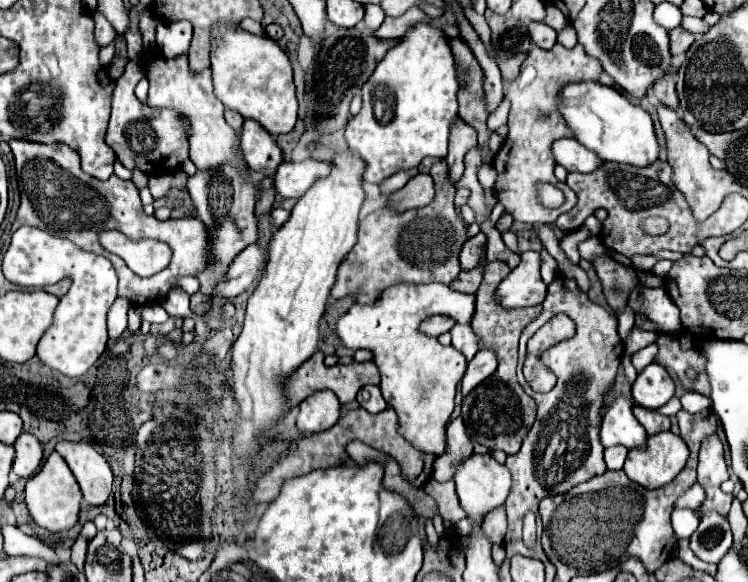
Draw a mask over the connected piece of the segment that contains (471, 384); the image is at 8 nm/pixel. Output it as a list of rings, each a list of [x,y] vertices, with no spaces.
[[[482,349],[468,363],[468,371],[462,377],[462,395],[466,397],[474,387],[478,387],[484,379],[488,379],[496,371],[496,355],[490,349]]]

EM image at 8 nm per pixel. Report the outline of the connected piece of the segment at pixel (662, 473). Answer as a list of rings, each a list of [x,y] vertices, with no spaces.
[[[672,431],[656,433],[648,437],[648,447],[644,451],[630,451],[624,463],[626,475],[646,487],[658,489],[670,483],[686,465],[688,447],[682,437]]]

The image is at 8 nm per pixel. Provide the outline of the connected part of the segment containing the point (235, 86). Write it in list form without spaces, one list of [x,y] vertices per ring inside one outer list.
[[[218,27],[212,39],[214,95],[224,107],[238,111],[244,119],[258,121],[270,135],[290,133],[296,125],[298,101],[294,93],[288,55],[266,35],[252,35],[238,27]]]

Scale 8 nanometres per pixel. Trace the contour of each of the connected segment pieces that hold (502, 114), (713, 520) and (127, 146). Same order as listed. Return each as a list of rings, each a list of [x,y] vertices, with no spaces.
[[[504,99],[502,105],[496,109],[496,113],[492,113],[492,115],[488,117],[488,129],[490,129],[490,131],[496,131],[500,125],[504,125],[504,123],[508,121],[508,109],[510,109],[510,101]]]
[[[714,511],[708,513],[698,529],[690,535],[690,549],[694,555],[706,563],[718,563],[728,549],[732,547],[732,531],[728,519],[716,515]]]
[[[128,61],[124,75],[116,81],[112,93],[112,115],[108,121],[106,143],[114,149],[116,157],[126,169],[140,169],[146,175],[168,173],[170,167],[184,163],[188,155],[188,135],[180,113],[174,109],[154,109],[140,103],[134,95],[136,83],[144,77],[144,69],[138,61]]]

